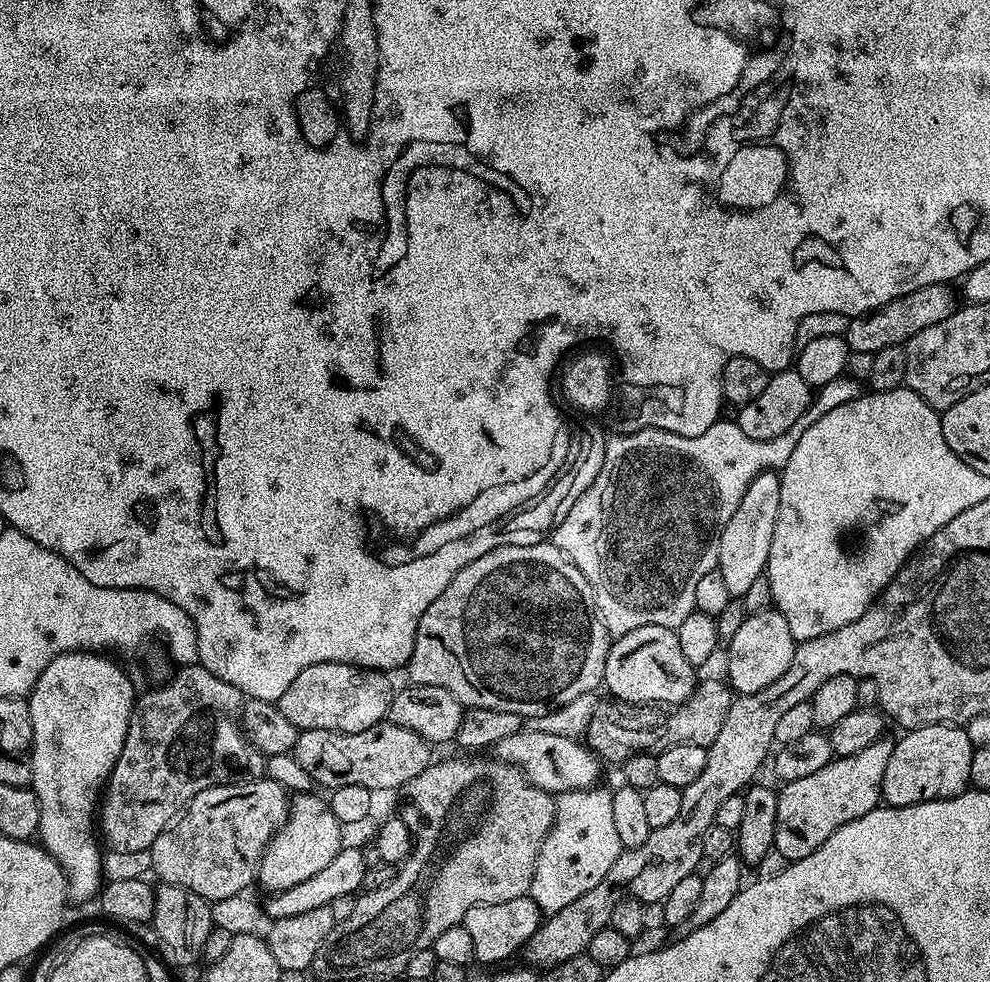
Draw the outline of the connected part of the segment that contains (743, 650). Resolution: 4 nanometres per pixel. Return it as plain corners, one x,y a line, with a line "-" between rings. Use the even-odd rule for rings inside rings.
775,607
767,608
753,616
745,615
742,626
737,630
733,640
726,645
728,652
728,676
727,683
733,693
741,696
758,694
758,690
766,690
794,662
794,654
798,641
790,634
790,626
786,626
786,618
776,611

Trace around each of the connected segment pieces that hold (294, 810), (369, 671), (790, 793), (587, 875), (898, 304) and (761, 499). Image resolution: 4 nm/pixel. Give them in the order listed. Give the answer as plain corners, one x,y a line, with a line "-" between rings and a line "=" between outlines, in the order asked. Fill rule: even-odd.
296,794
291,797
288,805
288,816
284,824
272,835
268,848
260,859
258,873
259,887
271,894
290,890
290,886
298,886
298,882
306,882
306,878
318,874
340,853
342,841
340,832
342,825
338,818
328,809
327,803
313,794
=
322,662
314,666
306,666
294,682
286,689
286,694
278,701
282,714
294,722
294,726
301,730
334,730
335,732
357,732
370,730
370,726
385,723
388,707
392,701
394,685
388,681
389,677
374,668
356,668
352,664
335,664
=
888,738
875,740
870,746
866,746
866,750
858,750
858,754
836,756
829,764
822,766
818,774
787,781
778,792
775,851
780,852
790,862
806,858
814,854
814,850
818,850
818,846
822,846
822,842
826,842
830,834
846,826
846,822
854,822
854,818
862,818
862,814
876,809
882,800
882,774
886,774
886,762
890,762
892,745
893,741
=
597,786
577,792
562,792
555,797
554,822
538,850
530,893
541,913
562,910
562,906
570,906
574,898
582,898
586,890
594,890
621,854
618,830
614,827
610,807
612,792
602,788
=
946,284
922,286
922,290
914,290
910,294
902,294
902,298
886,302
886,306
851,317
845,323
848,325
845,326
844,332
842,331
842,339
848,343
849,353
871,354
878,350
886,350
886,346
903,346
910,338
914,338
914,334
918,334
918,330
926,330
926,326
935,326
937,322
942,322
942,318
950,318
950,314
958,307
952,290
=
775,471
758,474
750,486
746,486
746,494
742,494
742,502
738,502
738,510
726,522
726,530
722,530
720,539
720,562
718,571
730,589
733,598
742,598
746,589
765,575
770,554
770,542
774,538
774,526
778,518
778,502
780,501
780,478

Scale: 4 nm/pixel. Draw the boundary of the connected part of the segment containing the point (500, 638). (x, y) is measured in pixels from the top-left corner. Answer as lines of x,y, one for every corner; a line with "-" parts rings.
551,542
507,544
498,546
494,550
482,554
482,558
474,558
466,566
462,566
462,570
458,570
458,574
454,574
450,586
446,586
446,590
442,590
442,594
438,594
438,598
434,598
434,602
430,602
430,606
426,606
426,610
418,622
414,650
408,659
406,673
408,672
409,676
407,679
413,684
442,686
442,690
450,690
450,694
454,694
454,698
458,698
458,702
464,705
465,709
510,710
510,714
518,714
522,718
528,718
528,716
535,718
547,716
549,712
567,709
572,706
574,698
578,698
579,695
587,692
595,693
604,683
609,647
608,631
604,623
600,621
600,615
596,613
596,603
592,600
592,591
586,578
582,578
582,572
578,570
578,566
574,566
568,561
562,554
562,550
558,550
556,545

